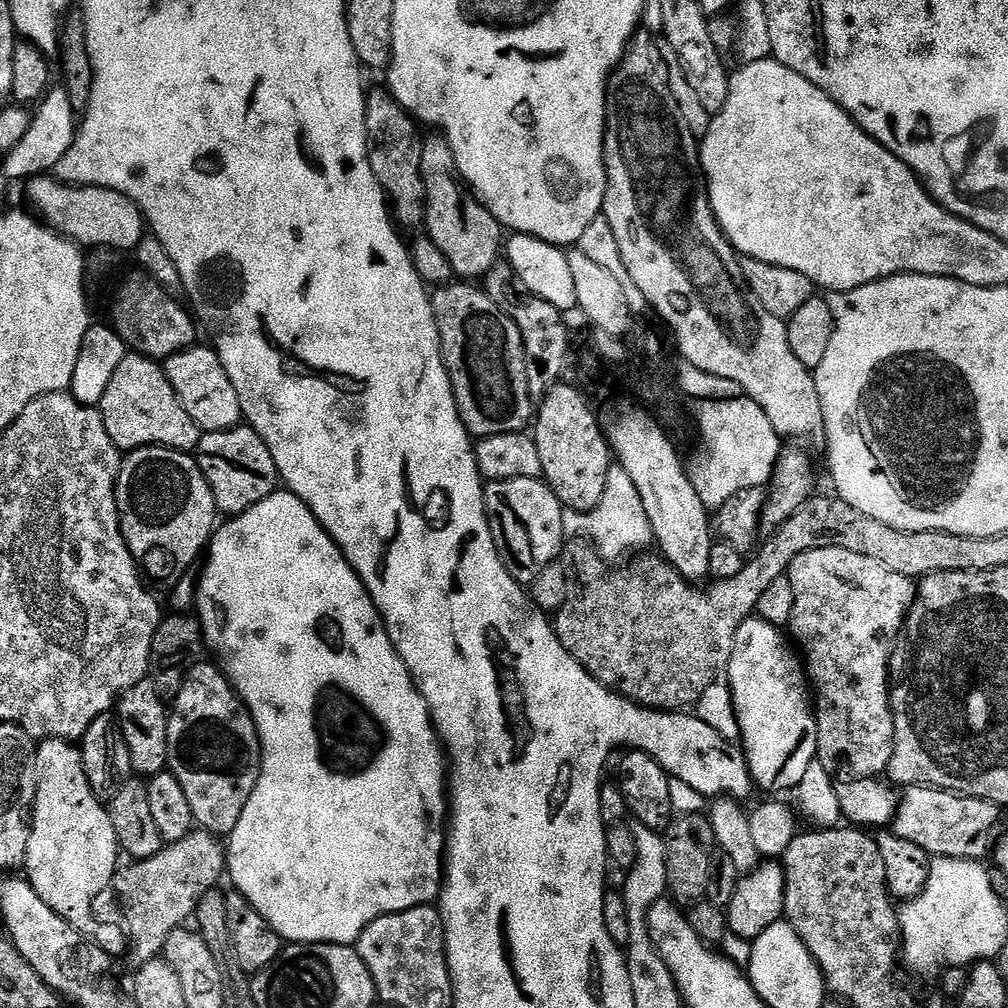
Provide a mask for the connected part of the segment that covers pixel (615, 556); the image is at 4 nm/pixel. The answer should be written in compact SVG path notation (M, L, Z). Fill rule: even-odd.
M613 466L608 469L606 490L602 494L602 502L598 502L598 506L592 512L569 511L564 522L564 531L572 538L583 534L591 543L595 544L597 552L609 562L623 561L620 559L627 552L637 551L636 553L639 553L644 550L639 550L639 548L644 548L647 544L651 545L653 543L650 522L646 518L646 510L642 510L642 497L639 496L638 490L634 490L634 482L630 479L630 474L626 474L626 470L619 466Z

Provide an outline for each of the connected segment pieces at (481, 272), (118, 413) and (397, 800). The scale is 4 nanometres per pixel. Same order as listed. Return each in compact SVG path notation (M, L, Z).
M432 134L436 136L423 137L424 145L422 146L422 182L424 183L424 222L423 227L428 228L426 232L427 239L442 250L446 262L452 267L453 273L457 277L463 278L468 282L476 282L488 275L488 271L497 264L502 256L502 238L500 232L502 226L490 214L490 210L479 200L470 195L469 189L460 177L458 166L454 162L454 154L450 150L448 141L443 135Z
M129 351L122 358L106 394L98 401L100 417L106 426L106 434L120 448L121 453L133 452L136 448L173 448L179 452L195 453L202 435L199 426L186 414L174 386L170 386L163 367L150 356Z
M287 490L271 492L266 498L262 498L262 502L250 506L250 510L246 510L242 515L225 519L212 533L212 539L206 549L206 559L203 564L204 569L198 572L194 612L199 619L200 629L204 631L204 643L207 651L209 653L212 651L216 655L214 657L215 663L220 671L224 673L226 679L232 683L232 688L240 696L240 701L248 708L260 739L260 777L254 786L254 794L250 794L250 798L242 810L242 818L238 818L238 826L226 840L227 875L230 880L232 876L233 882L236 883L233 884L235 891L241 892L252 903L254 910L258 910L258 914L262 914L262 918L266 918L266 922L270 922L270 926L280 935L281 940L294 944L355 945L356 940L362 934L362 930L366 926L370 926L370 922L374 922L374 918L394 914L402 910L410 910L423 904L431 905L439 897L446 863L446 817L450 812L450 804L446 799L446 752L442 747L442 741L436 735L435 728L432 727L432 716L428 713L426 702L422 698L420 691L416 689L416 683L412 681L412 675L406 670L402 658L396 653L396 647L392 644L388 628L384 625L384 619L374 606L370 594L364 589L364 583L360 581L356 571L349 566L348 560L340 552L338 545L330 539L327 530L316 521L312 511L295 494Z

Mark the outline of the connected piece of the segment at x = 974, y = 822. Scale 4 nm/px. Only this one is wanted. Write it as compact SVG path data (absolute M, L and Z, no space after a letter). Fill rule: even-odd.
M942 788L903 789L896 807L896 816L890 831L903 842L912 842L928 853L929 857L942 857L983 861L984 855L993 851L997 843L996 827L1000 824L1001 809L989 800L975 800L973 796L961 796L959 792L945 792Z

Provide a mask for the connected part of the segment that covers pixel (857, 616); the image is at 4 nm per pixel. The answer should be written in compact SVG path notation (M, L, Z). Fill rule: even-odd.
M837 548L806 550L806 554L798 554L786 575L790 586L794 586L790 636L792 632L791 639L798 648L800 643L799 651L806 665L806 675L814 689L818 762L833 774L839 773L839 768L845 768L848 771L845 773L852 778L883 777L894 754L890 665L894 645L908 618L908 611L912 609L912 602L916 599L917 585L913 577L894 574L886 570L882 562L874 562L874 558L850 554L850 550Z

